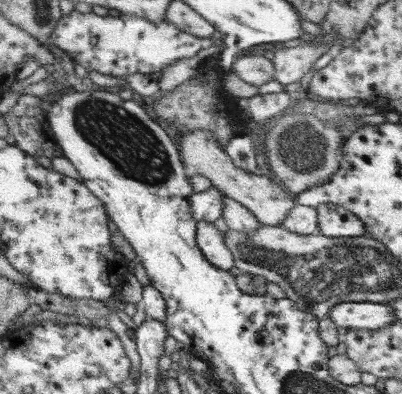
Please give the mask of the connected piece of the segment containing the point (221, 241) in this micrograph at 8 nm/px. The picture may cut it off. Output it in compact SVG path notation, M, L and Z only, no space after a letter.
M211 221L198 223L198 242L205 256L223 271L229 271L236 266L236 254L228 245L226 235Z

